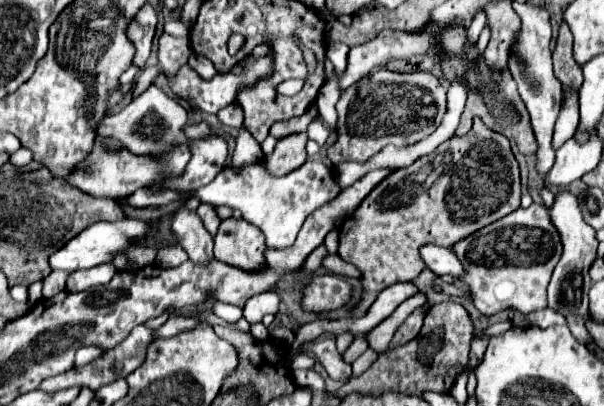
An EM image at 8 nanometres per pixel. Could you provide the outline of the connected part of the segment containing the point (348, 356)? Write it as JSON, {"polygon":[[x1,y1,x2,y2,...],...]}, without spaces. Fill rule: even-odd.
{"polygon":[[354,338,354,342,350,344,350,348,342,354,342,360,348,362,348,364,352,364,352,362,354,362,366,348,368,348,368,344,366,344,364,338]]}

